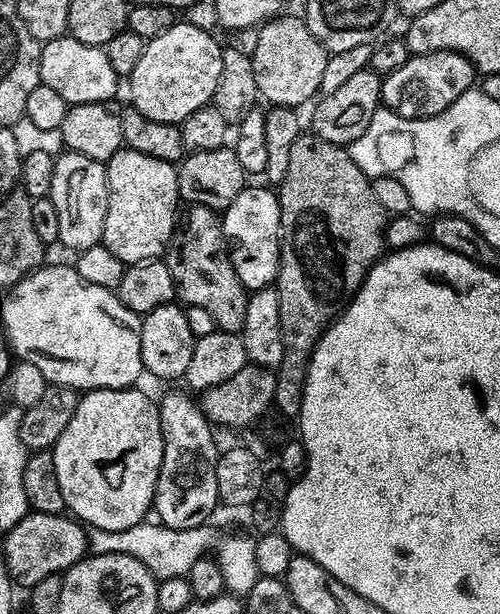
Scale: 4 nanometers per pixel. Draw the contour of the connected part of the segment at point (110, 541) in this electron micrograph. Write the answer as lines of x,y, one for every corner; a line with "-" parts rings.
143,520
137,522
135,526
132,528
124,528
123,530
105,530
104,528
93,528
89,531
88,534
88,550
90,554
127,554
128,556
132,556
136,560
140,560
140,564
144,564
148,568
148,572
152,572
155,578
161,580
164,578
184,578
186,577
187,572
192,568
192,564
196,564
196,560
200,560
209,550
209,546
214,546
213,553
216,555
218,559
218,563
220,564
220,572
224,572
224,580
226,581
226,590
229,591
231,595
234,596
245,596
252,592
252,588
256,584
256,580
258,579
259,572
256,566
256,542
253,537
249,533
246,534
226,534
221,538
220,535
217,534
216,531
213,530
213,525
207,524
204,526
197,526
196,528
188,528
187,530
173,530
172,528
168,528
167,526
163,526
154,520

